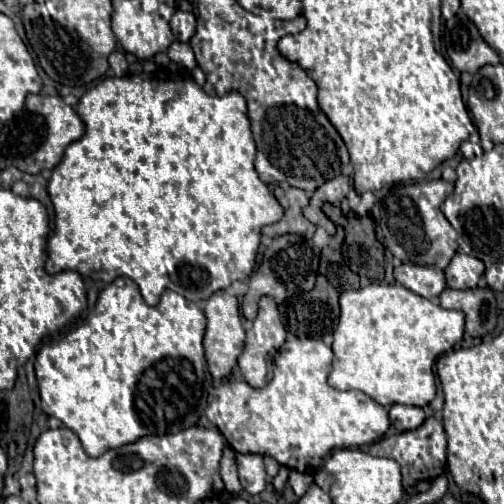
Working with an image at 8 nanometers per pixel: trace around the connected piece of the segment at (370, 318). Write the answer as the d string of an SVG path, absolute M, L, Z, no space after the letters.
M369 284L357 291L343 291L339 297L339 325L335 329L333 341L333 369L329 373L329 385L337 389L357 389L381 403L383 407L391 407L395 403L427 407L435 397L435 375L431 363L437 361L439 355L451 351L463 337L465 315L461 311L443 309L407 287L397 284Z

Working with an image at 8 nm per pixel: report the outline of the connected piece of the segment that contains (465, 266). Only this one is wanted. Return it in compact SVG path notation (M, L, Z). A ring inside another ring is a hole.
M455 253L455 257L445 269L447 287L449 289L475 289L483 273L485 273L485 265L479 259L465 253Z

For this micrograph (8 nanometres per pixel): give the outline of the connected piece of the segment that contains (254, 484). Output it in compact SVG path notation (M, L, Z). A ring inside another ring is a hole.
M253 453L237 455L237 467L239 467L239 479L241 479L243 489L249 495L259 495L267 485L267 473L265 473L265 465L263 465L263 457L253 455Z

